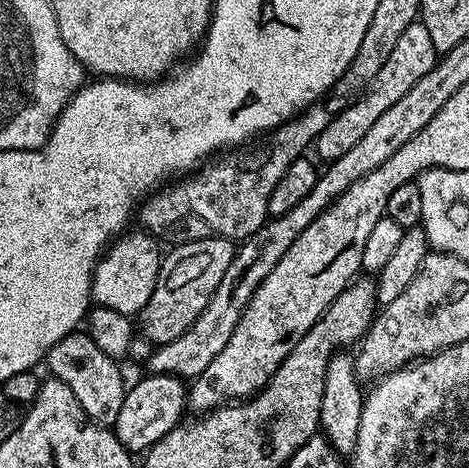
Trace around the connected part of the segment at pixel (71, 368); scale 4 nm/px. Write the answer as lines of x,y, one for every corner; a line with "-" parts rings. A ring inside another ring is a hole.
87,332
67,333
61,341
50,346
46,358
47,365
49,371
52,372
49,374
55,380
66,383
66,387
74,391
74,399
78,399
78,403
93,421
97,423
115,422
116,415
124,402
126,392
124,377
120,374
119,367
116,366
119,364
113,358
107,357
92,342

